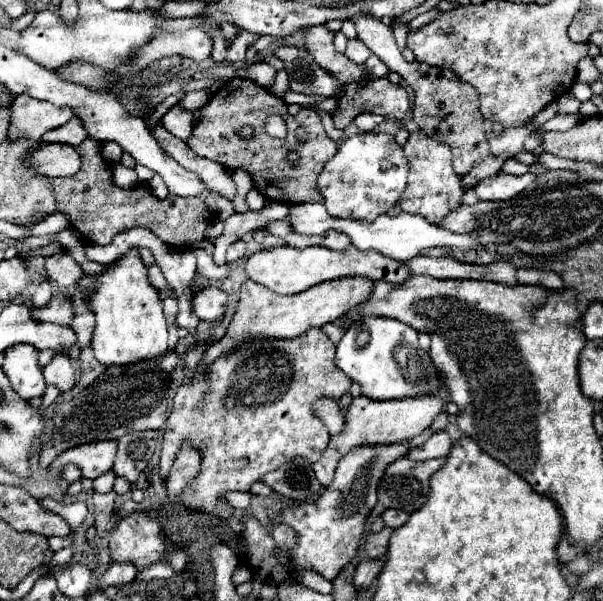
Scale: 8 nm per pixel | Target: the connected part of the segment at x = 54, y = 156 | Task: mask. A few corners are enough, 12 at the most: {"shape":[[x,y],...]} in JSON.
{"shape":[[46,143],[32,153],[40,173],[72,177],[82,161],[76,147]]}

